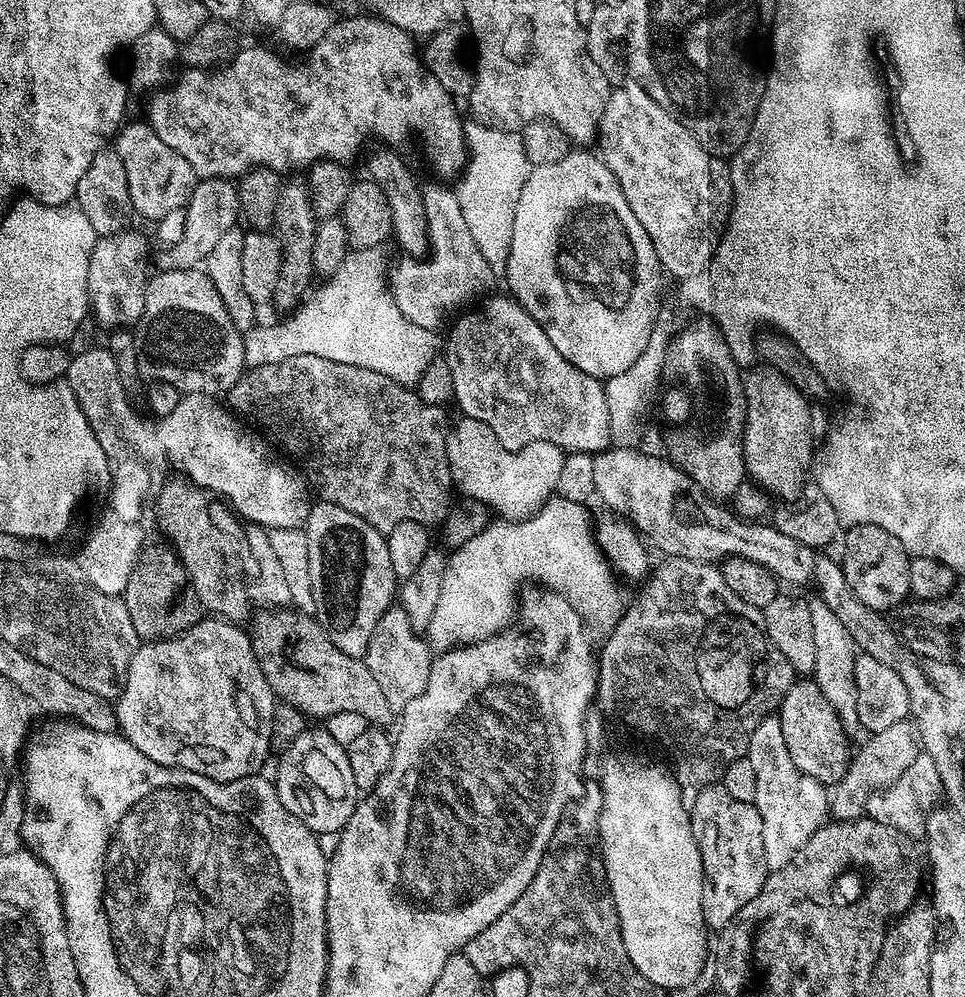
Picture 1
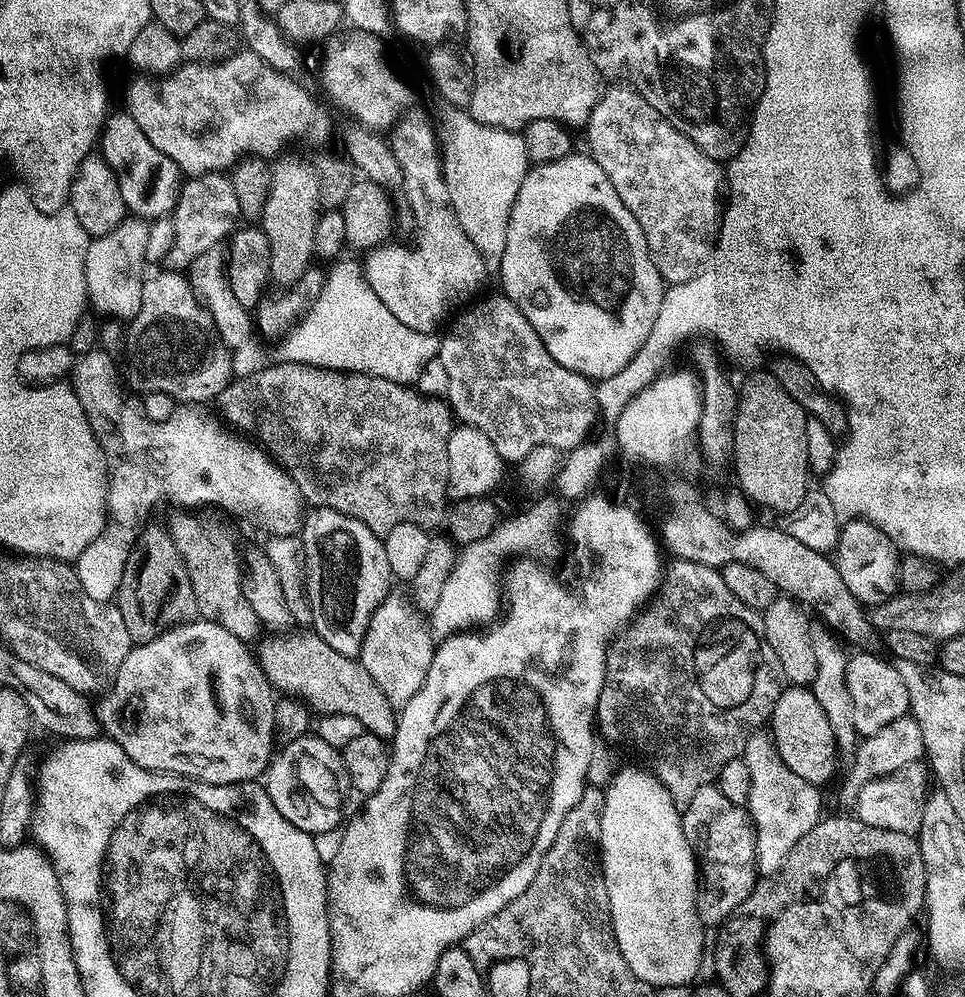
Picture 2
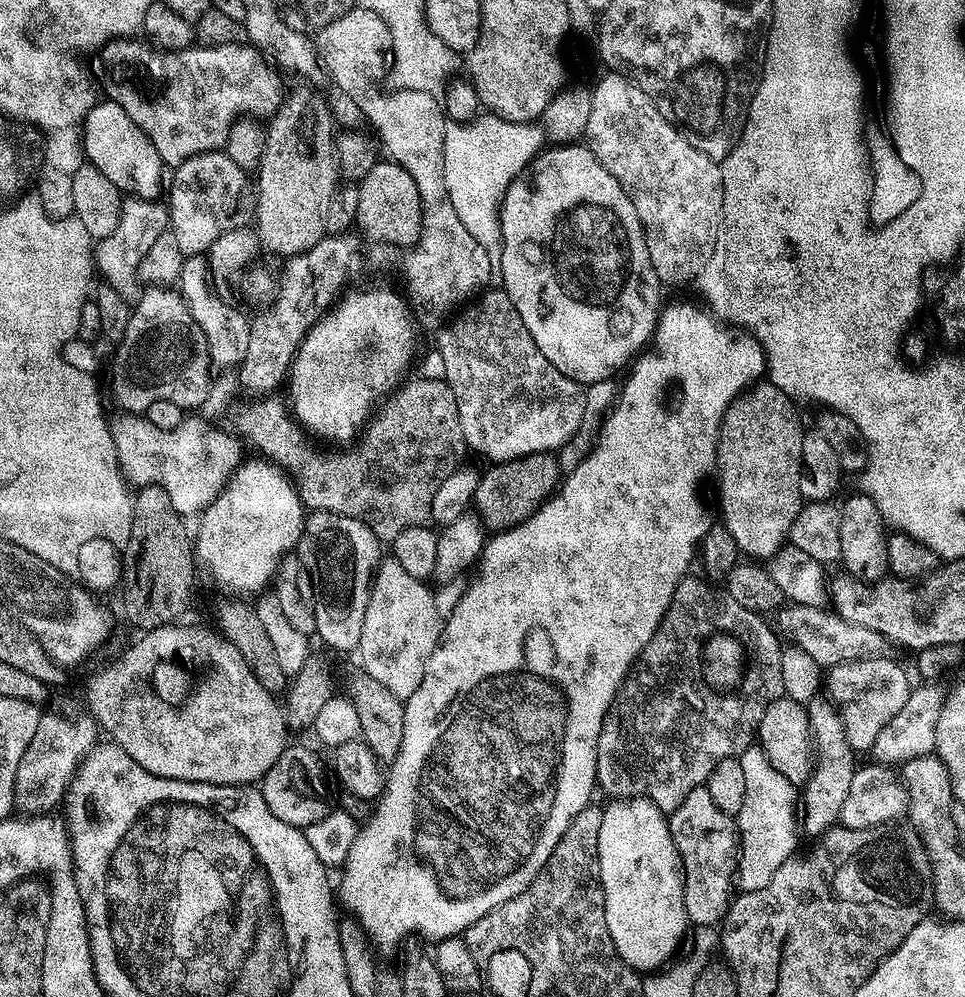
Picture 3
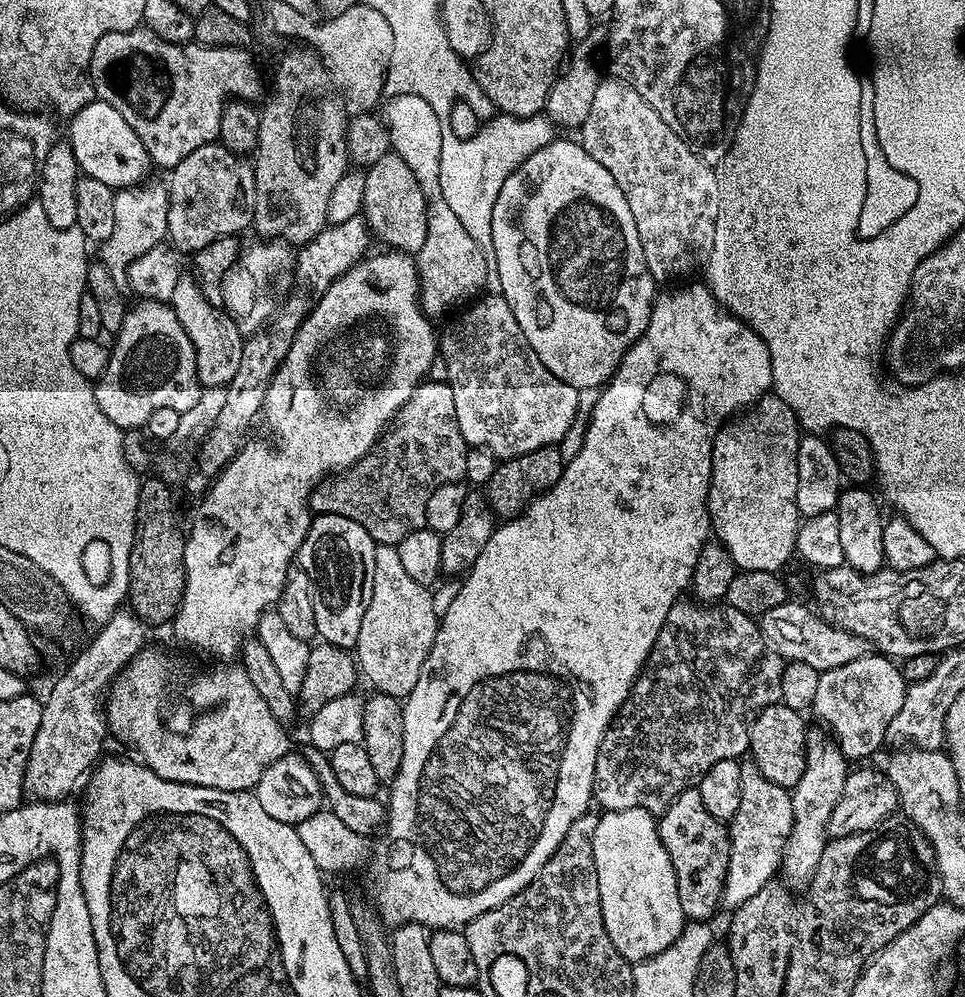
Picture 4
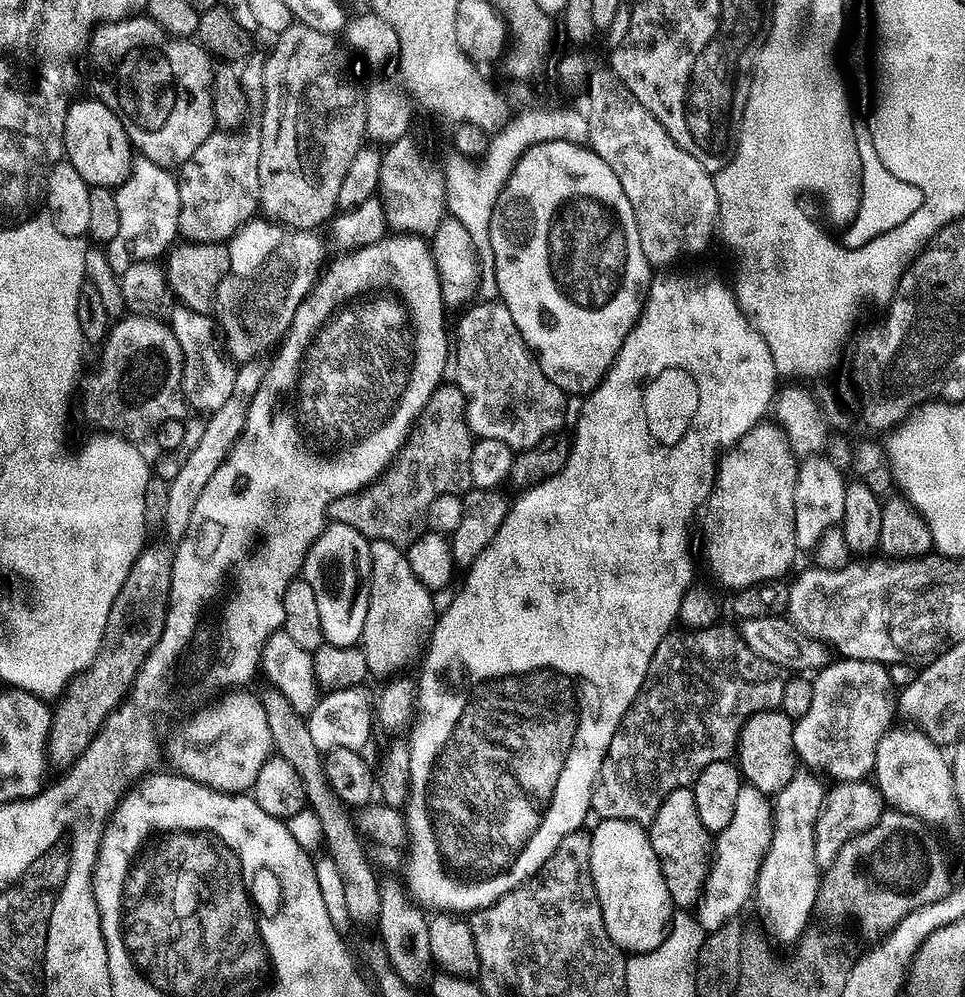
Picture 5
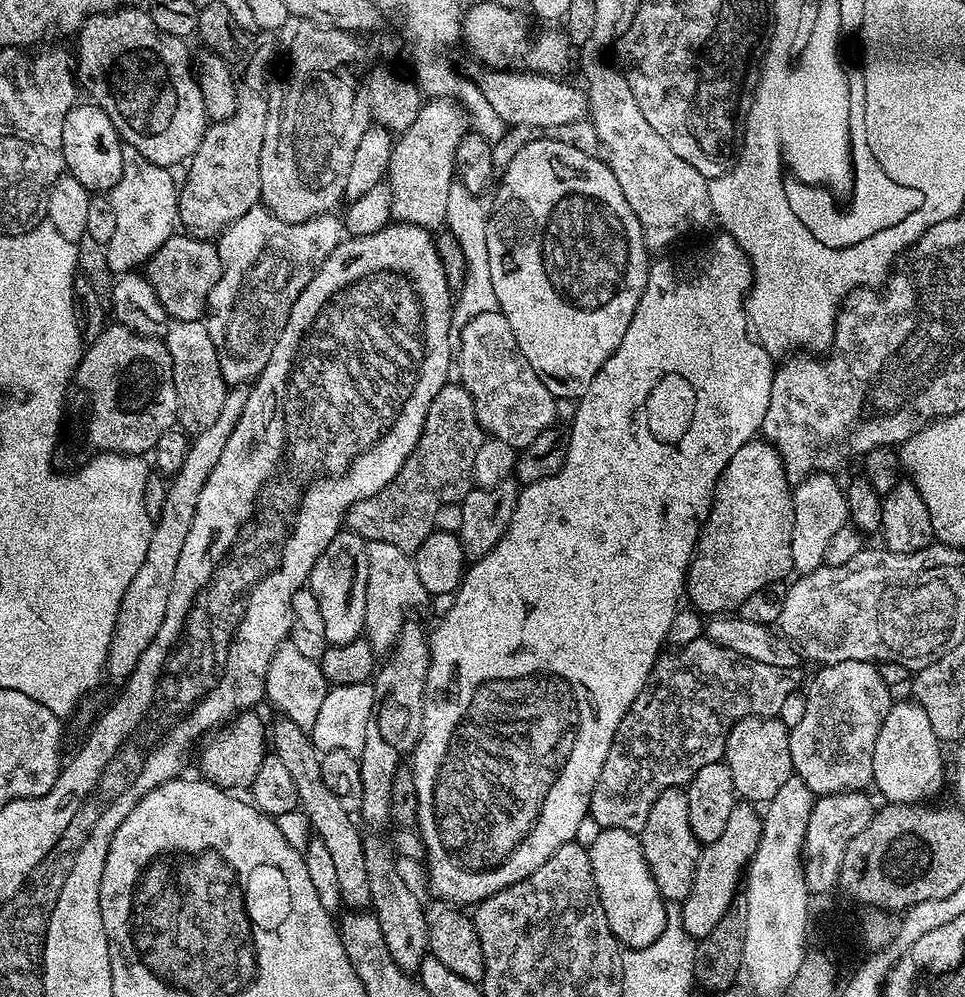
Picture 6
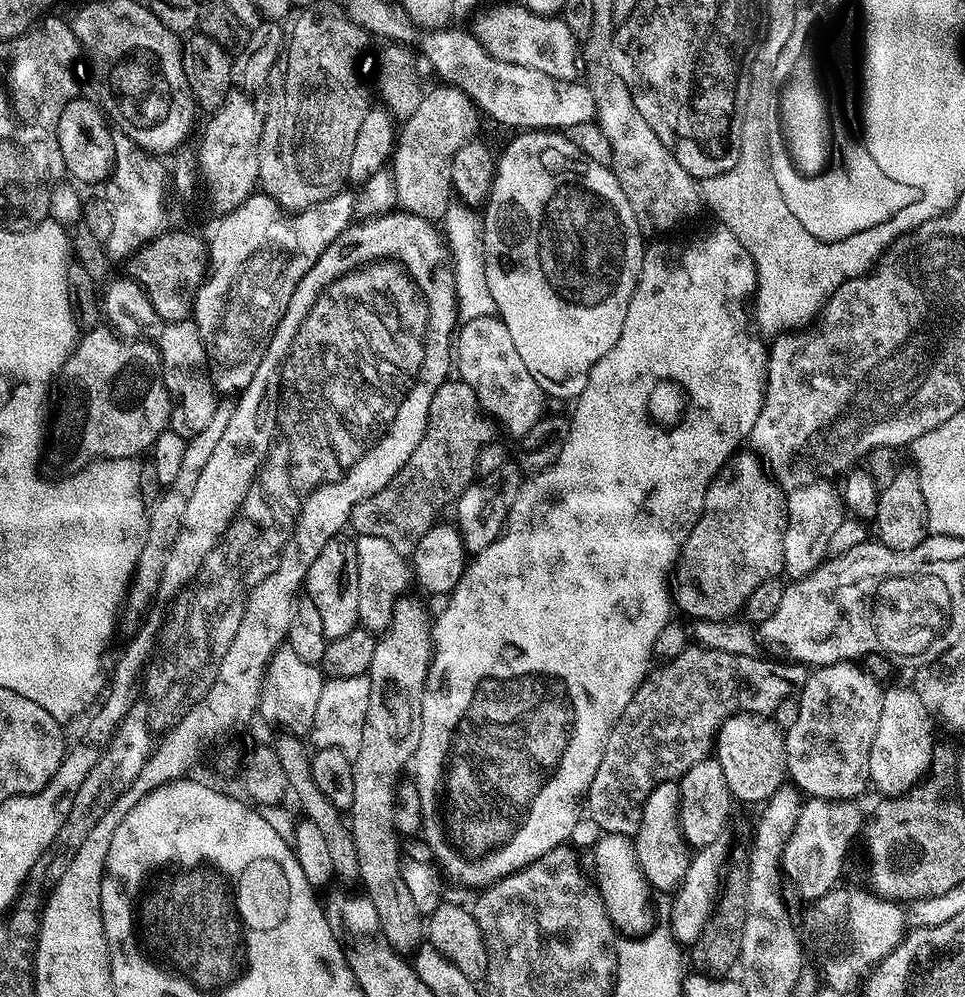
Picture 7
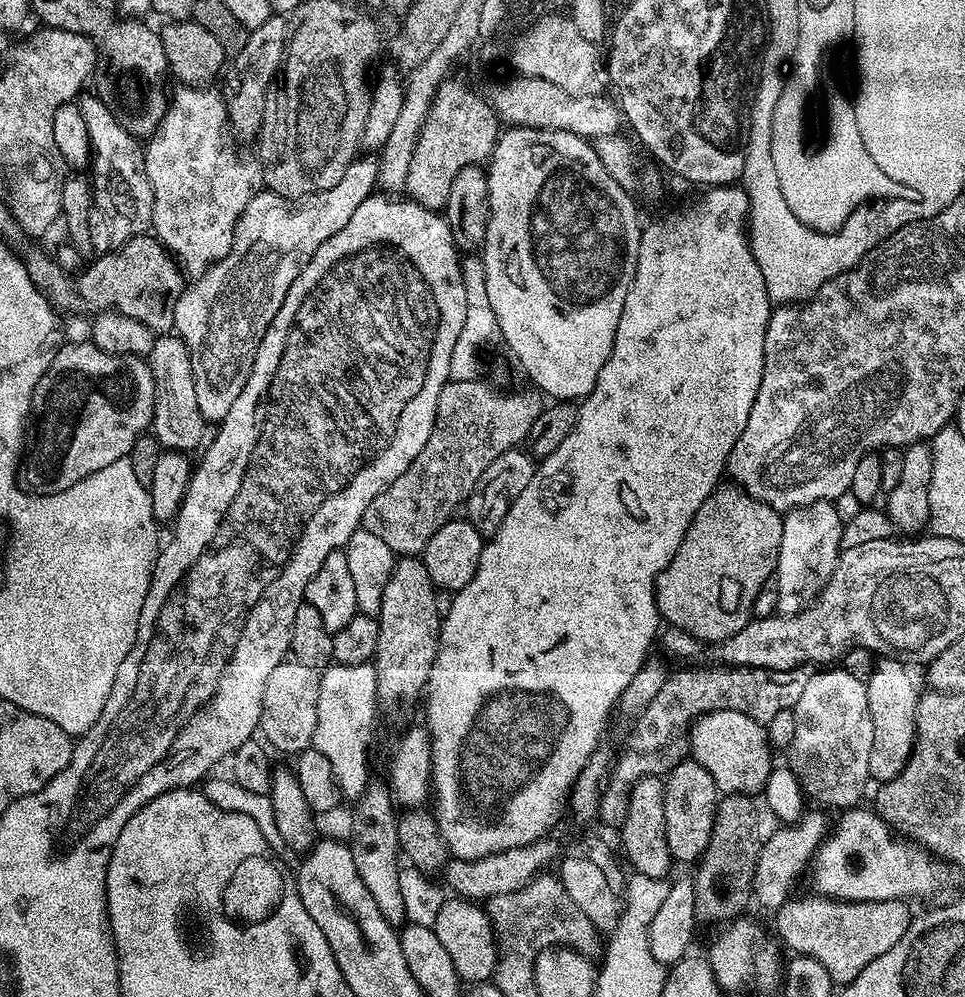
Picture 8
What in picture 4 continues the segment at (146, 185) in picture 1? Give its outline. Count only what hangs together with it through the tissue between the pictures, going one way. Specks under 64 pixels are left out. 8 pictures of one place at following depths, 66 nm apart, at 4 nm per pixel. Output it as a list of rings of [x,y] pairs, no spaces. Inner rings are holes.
[[[99,98],[87,104],[82,110],[78,110],[71,117],[72,140],[70,147],[76,159],[77,169],[83,175],[98,178],[100,182],[106,182],[114,190],[121,188],[134,188],[145,183],[144,176],[150,169],[148,151],[138,138],[134,130],[130,130],[130,122],[114,110],[106,101]]]

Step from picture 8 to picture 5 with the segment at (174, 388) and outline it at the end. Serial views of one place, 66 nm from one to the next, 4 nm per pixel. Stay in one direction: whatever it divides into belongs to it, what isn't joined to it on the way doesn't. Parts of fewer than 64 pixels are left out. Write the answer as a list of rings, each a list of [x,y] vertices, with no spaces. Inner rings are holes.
[[[180,306],[171,313],[170,327],[178,338],[184,354],[184,394],[187,403],[193,409],[201,408],[204,414],[211,414],[230,398],[230,390],[234,390],[234,378],[237,365],[226,355],[225,349],[216,341],[218,328],[211,315],[192,312]]]

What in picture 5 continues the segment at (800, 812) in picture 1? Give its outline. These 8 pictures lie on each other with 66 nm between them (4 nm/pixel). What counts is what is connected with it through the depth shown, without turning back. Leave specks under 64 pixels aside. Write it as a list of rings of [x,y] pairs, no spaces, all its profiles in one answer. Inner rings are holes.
[[[741,783],[738,803],[726,830],[722,830],[714,840],[714,855],[704,883],[704,893],[694,915],[700,921],[705,933],[718,930],[727,920],[735,920],[740,911],[753,899],[756,879],[764,861],[766,850],[772,841],[774,804],[765,793],[759,792],[753,784]]]

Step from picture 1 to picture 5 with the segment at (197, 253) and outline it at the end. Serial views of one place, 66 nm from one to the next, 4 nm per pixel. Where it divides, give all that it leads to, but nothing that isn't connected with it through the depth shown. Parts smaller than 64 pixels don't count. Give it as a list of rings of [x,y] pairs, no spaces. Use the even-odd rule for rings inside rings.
[[[213,131],[211,136],[190,154],[185,164],[178,168],[178,210],[179,235],[193,244],[224,244],[235,236],[241,226],[257,215],[260,206],[260,187],[258,186],[258,154],[260,137],[243,136],[243,131]]]

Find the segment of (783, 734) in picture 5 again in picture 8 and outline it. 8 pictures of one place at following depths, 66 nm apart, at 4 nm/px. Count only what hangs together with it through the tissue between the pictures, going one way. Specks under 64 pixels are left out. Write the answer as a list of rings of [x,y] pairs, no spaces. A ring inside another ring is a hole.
[[[735,710],[707,712],[690,729],[690,756],[714,778],[720,794],[740,792],[744,796],[763,793],[774,767],[774,749],[763,723]]]

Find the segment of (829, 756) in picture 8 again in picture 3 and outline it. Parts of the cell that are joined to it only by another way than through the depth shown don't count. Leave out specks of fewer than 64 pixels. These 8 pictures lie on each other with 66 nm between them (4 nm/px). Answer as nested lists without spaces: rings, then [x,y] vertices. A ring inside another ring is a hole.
[[[872,656],[869,660],[849,658],[844,664],[829,667],[826,672],[826,688],[832,702],[840,709],[848,741],[857,754],[871,753],[874,738],[882,734],[882,726],[906,706],[910,691],[908,676],[900,664],[884,656]]]

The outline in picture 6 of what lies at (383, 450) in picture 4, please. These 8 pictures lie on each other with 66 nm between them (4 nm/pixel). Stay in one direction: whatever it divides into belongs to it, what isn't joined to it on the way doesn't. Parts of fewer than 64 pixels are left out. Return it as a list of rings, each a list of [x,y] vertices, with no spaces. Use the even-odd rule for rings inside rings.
[[[444,384],[442,390],[434,394],[434,402],[430,402],[416,449],[388,484],[348,507],[347,531],[358,533],[365,542],[390,542],[390,546],[398,546],[398,550],[415,554],[418,546],[422,546],[434,531],[435,511],[442,503],[440,495],[444,492],[445,501],[459,502],[472,491],[475,450],[485,439],[486,433],[476,417],[474,402],[463,384]]]

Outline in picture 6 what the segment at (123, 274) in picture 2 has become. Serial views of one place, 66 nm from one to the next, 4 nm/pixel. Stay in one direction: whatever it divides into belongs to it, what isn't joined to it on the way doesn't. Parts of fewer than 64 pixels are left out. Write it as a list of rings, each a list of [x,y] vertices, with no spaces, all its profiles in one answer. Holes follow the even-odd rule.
[[[125,145],[123,150],[124,158],[124,169],[120,175],[120,180],[113,188],[110,189],[110,199],[112,205],[114,206],[114,215],[118,217],[118,223],[114,229],[114,238],[110,238],[110,242],[105,247],[106,258],[108,259],[109,270],[114,274],[121,274],[125,272],[131,272],[133,270],[139,269],[141,266],[139,264],[144,263],[144,265],[156,254],[156,251],[166,243],[171,236],[177,231],[178,228],[178,184],[172,181],[172,172],[167,168],[158,166],[154,162],[150,162],[146,157],[142,155],[141,152],[137,151],[136,148]]]

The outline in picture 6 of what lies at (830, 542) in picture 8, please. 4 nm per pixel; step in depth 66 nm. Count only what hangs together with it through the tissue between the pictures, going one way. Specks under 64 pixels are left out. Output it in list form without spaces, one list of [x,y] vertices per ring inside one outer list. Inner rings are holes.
[[[816,470],[795,485],[792,493],[794,530],[792,531],[792,566],[797,573],[812,572],[824,564],[829,540],[849,523],[848,497],[842,484],[828,470]]]

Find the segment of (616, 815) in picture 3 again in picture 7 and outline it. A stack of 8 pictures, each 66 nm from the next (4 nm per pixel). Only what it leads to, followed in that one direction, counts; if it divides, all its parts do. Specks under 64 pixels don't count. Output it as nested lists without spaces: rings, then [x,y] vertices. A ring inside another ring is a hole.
[[[604,834],[596,844],[596,880],[600,883],[598,895],[604,901],[612,925],[617,933],[627,937],[639,937],[647,933],[654,924],[654,908],[650,903],[650,885],[638,866],[636,845],[627,836]]]

